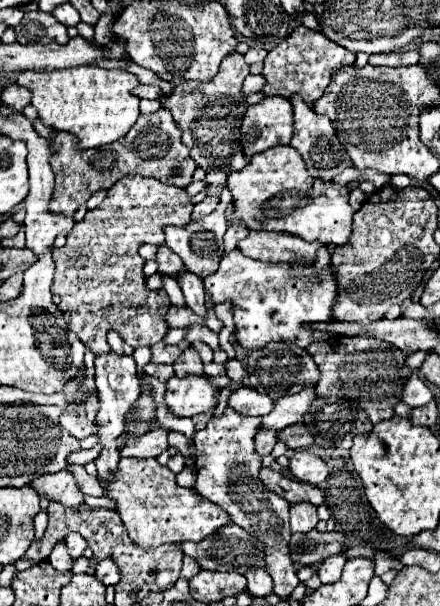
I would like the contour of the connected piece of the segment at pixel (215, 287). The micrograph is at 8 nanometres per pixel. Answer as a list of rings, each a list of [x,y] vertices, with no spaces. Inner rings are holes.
[[[236,248],[222,256],[220,268],[212,276],[204,278],[204,288],[210,292],[214,306],[228,300],[232,302],[232,316],[236,324],[234,336],[238,346],[246,350],[264,348],[268,342],[294,342],[306,348],[312,342],[338,338],[338,334],[310,328],[314,322],[332,322],[332,310],[336,306],[338,282],[330,264],[328,248],[320,248],[316,252],[316,262],[306,266],[258,262]]]

